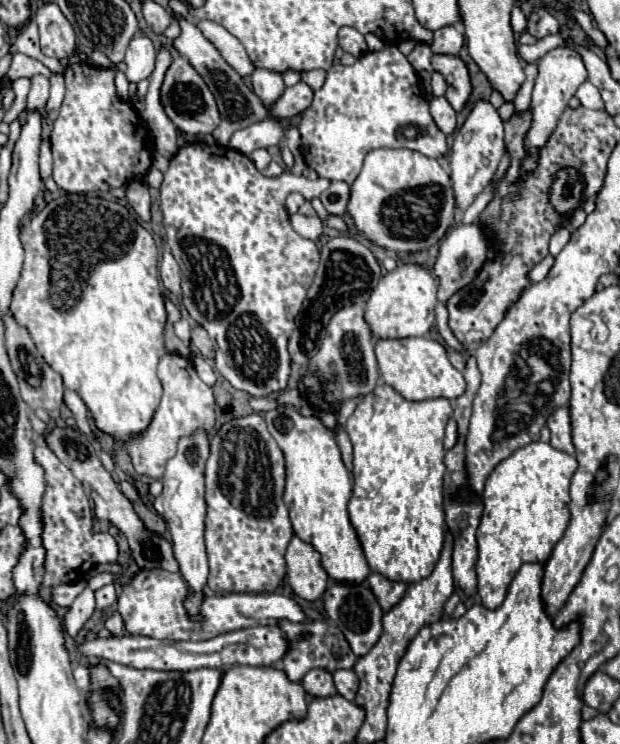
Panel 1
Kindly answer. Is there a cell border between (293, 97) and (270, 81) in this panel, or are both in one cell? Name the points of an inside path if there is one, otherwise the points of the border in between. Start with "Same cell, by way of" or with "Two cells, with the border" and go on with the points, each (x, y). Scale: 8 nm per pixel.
Two cells, with the border (270, 112), (272, 111), (274, 104), (277, 104), (278, 100), (281, 99), (282, 94), (284, 94), (284, 90), (286, 90), (287, 87)

